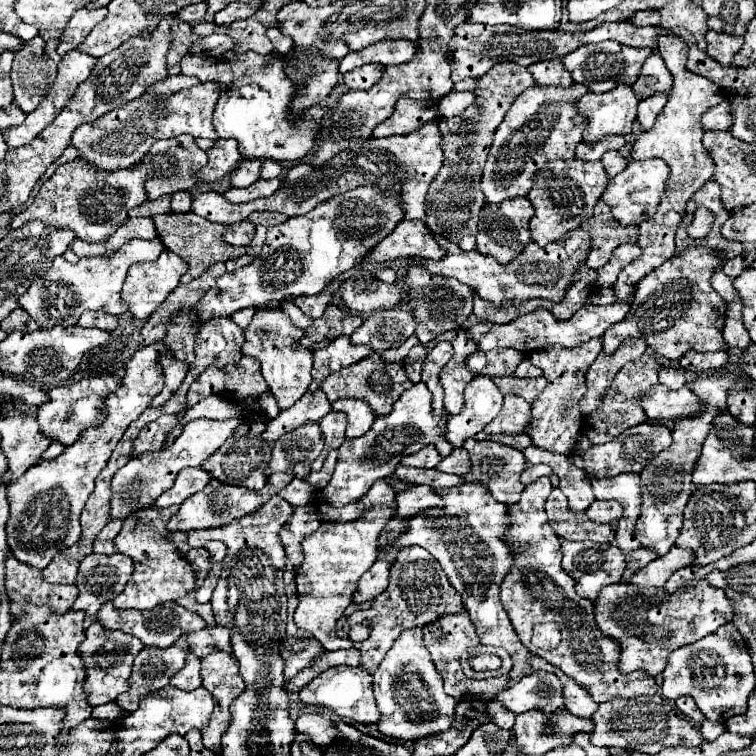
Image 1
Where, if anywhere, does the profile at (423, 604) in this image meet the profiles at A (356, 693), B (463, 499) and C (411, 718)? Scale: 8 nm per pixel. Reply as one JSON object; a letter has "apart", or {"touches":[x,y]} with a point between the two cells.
{"A":{"touches":[365,670]},"B":{"touches":[435,560]},"C":{"touches":[393,643]}}

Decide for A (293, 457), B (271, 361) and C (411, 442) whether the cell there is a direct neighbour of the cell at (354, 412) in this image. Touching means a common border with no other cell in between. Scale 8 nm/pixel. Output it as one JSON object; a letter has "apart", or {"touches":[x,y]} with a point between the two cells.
{"A":"apart","B":"apart","C":{"touches":[364,432]}}

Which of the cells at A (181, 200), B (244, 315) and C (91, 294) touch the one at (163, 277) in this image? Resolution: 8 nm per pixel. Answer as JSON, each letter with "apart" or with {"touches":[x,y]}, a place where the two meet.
{"A":"apart","B":"apart","C":{"touches":[126,276]}}

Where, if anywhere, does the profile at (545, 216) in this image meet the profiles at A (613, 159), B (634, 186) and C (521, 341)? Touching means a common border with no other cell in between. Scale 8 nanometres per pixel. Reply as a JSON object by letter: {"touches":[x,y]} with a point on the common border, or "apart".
{"A":{"touches":[604,168]},"B":{"touches":[605,188]},"C":"apart"}

